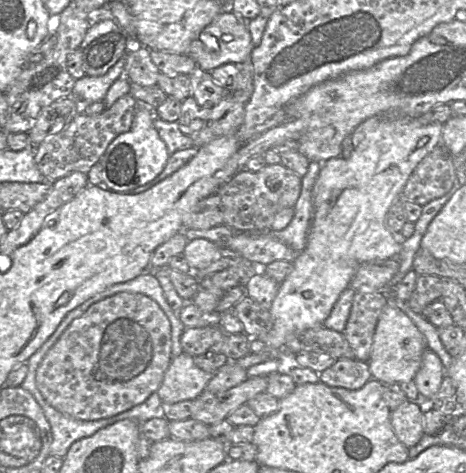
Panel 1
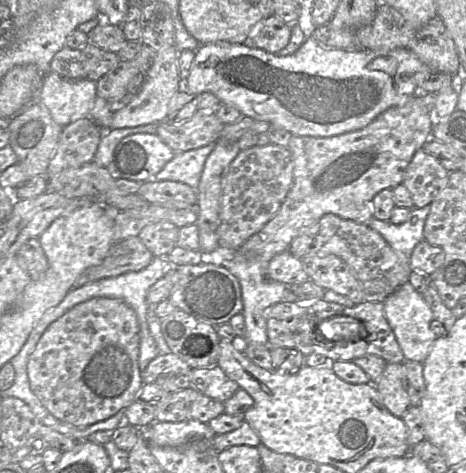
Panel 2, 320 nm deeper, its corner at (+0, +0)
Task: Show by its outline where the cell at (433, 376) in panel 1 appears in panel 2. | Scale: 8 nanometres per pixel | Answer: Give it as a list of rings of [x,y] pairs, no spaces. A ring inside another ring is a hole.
[[[409,282],[400,286],[384,301],[384,314],[403,351],[405,360],[423,363],[427,358],[437,335],[431,328],[433,313],[423,298]]]

